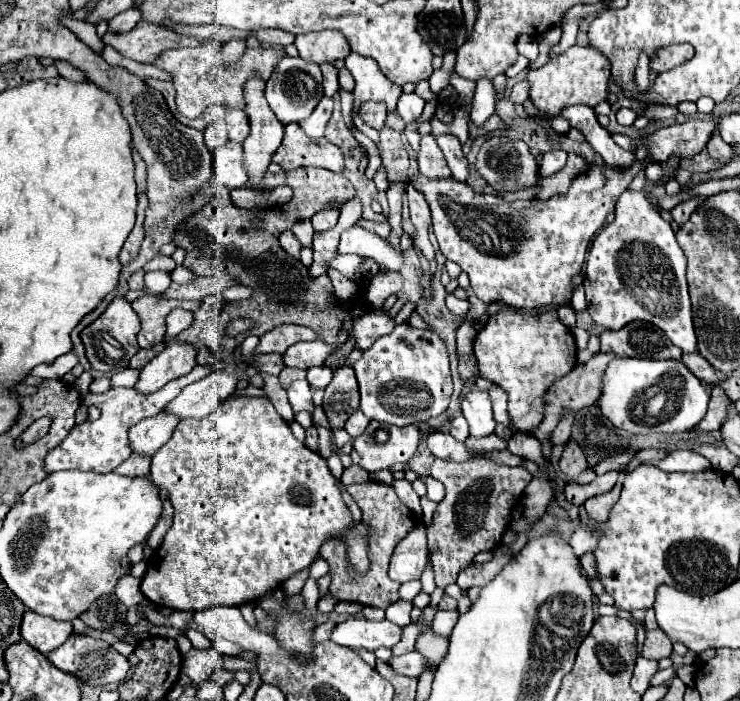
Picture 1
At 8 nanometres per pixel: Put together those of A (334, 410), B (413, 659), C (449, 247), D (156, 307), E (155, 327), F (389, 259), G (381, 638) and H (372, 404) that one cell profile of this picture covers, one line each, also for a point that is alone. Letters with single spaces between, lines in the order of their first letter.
A
B
C
D E
F
G
H

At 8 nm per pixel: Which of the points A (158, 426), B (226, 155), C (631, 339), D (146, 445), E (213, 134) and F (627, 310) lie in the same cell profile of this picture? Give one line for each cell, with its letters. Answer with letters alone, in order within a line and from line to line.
A D
B
C
E
F

